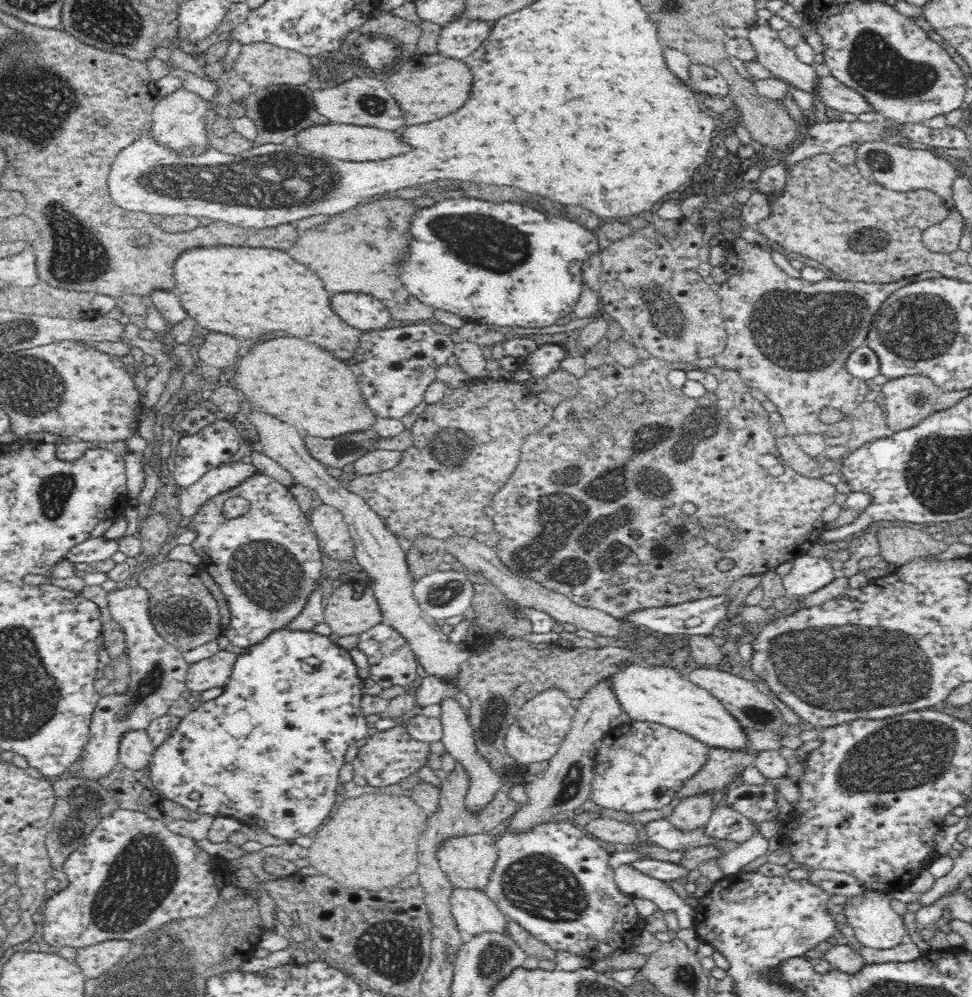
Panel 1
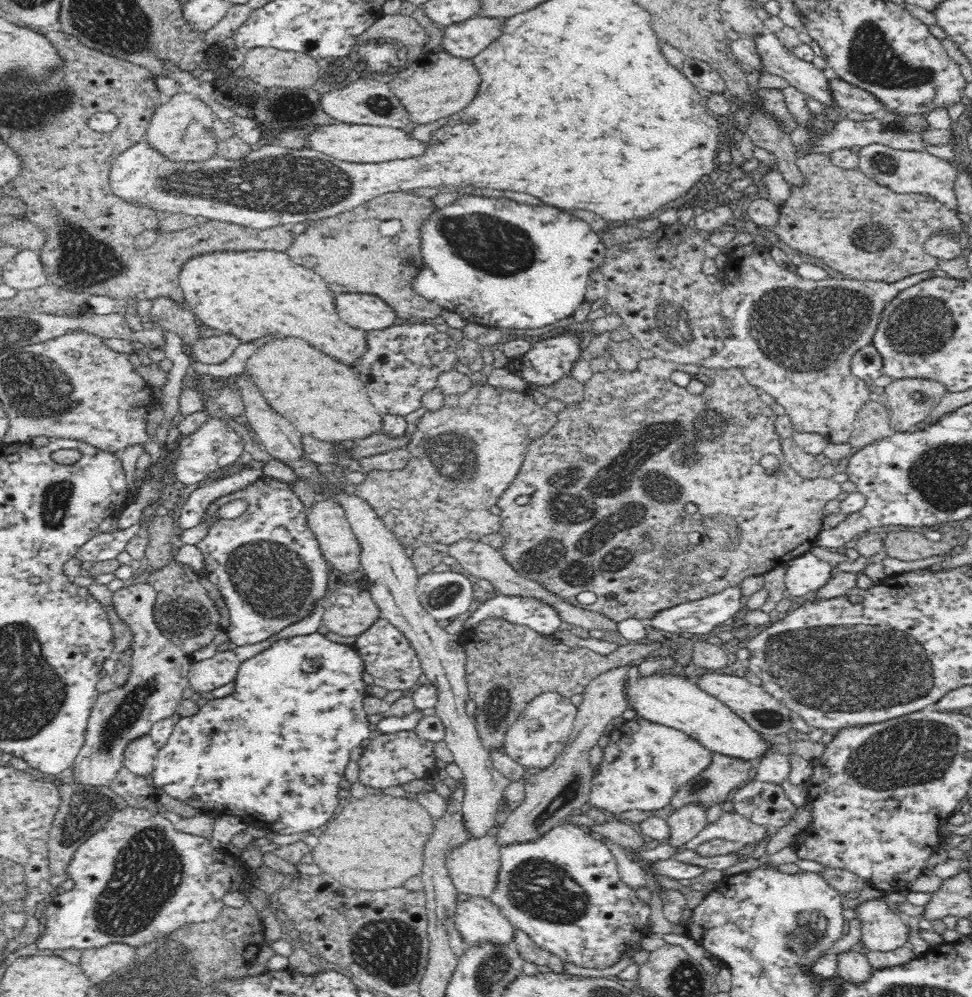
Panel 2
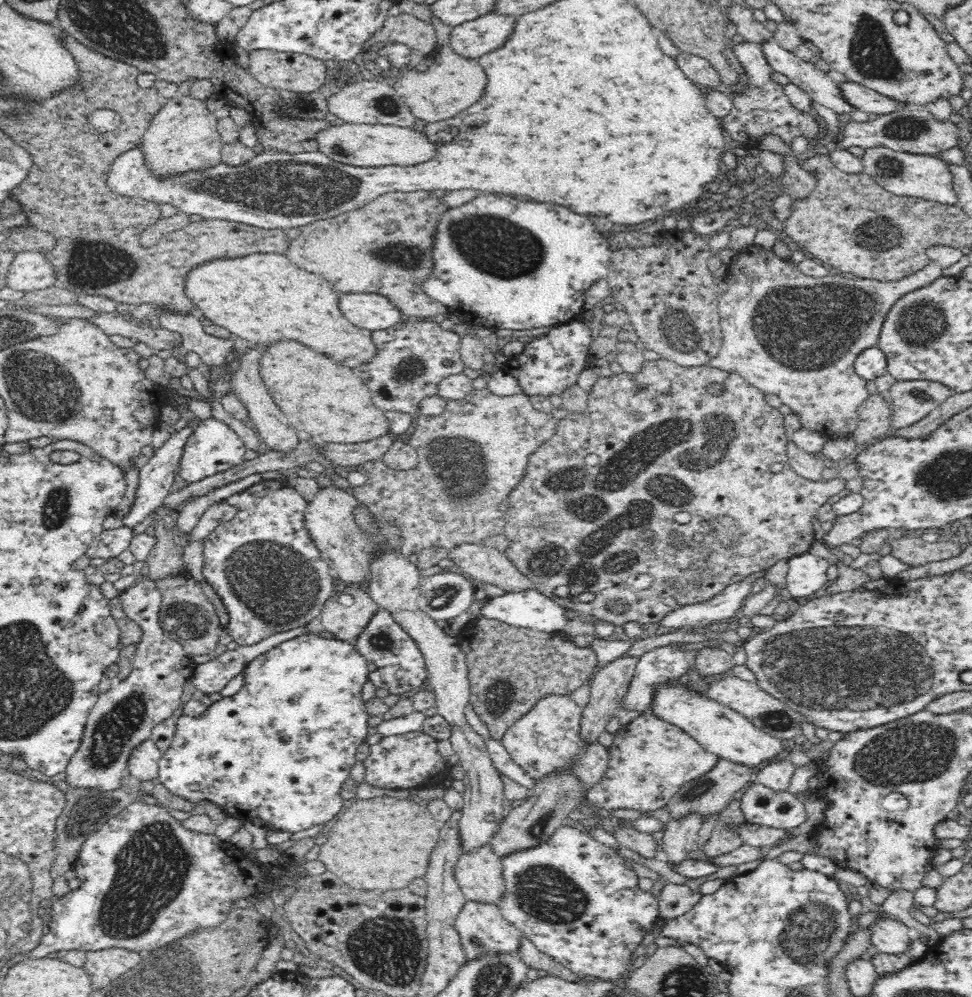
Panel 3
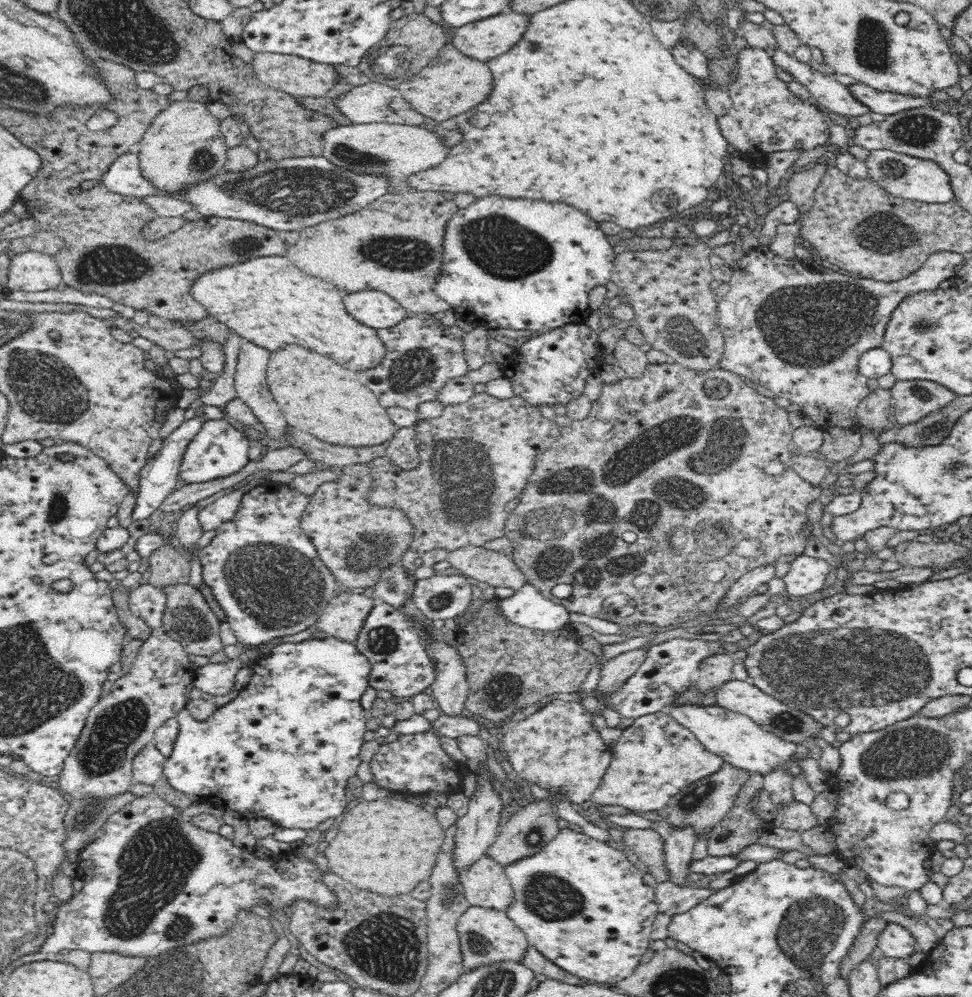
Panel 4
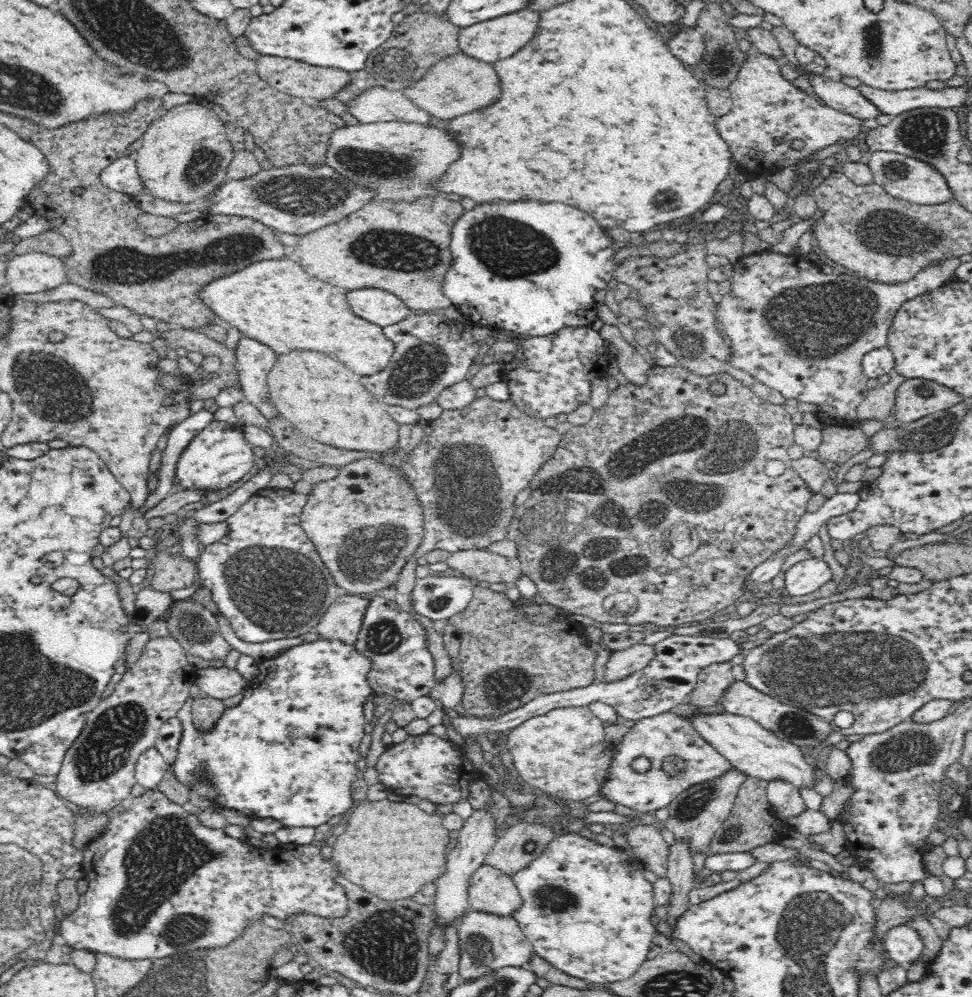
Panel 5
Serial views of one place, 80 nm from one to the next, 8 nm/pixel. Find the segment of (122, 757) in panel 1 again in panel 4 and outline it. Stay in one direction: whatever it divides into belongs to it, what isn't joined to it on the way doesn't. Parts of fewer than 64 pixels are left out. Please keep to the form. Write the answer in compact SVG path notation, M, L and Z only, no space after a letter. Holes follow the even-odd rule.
M146 744L133 760L133 778L139 784L154 786L163 776L165 757L158 751L156 745Z

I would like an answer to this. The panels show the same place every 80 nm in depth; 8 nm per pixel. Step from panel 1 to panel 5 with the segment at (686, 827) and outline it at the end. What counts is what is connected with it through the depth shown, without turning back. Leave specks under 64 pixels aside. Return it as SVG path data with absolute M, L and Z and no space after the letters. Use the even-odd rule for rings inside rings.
M676 840L669 846L667 879L672 883L673 896L667 908L667 918L671 930L676 919L690 908L690 890L694 888L694 863L688 841Z

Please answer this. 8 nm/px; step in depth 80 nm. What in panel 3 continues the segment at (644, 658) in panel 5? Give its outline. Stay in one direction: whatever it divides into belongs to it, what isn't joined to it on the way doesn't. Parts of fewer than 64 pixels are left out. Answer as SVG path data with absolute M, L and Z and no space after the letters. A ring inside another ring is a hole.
M635 656L618 657L601 668L590 684L590 694L588 704L583 707L581 718L581 736L585 742L598 740L598 736L609 727L609 722L613 716L617 716L621 710L620 704L624 700L624 694L628 692L630 680L635 673L638 658Z

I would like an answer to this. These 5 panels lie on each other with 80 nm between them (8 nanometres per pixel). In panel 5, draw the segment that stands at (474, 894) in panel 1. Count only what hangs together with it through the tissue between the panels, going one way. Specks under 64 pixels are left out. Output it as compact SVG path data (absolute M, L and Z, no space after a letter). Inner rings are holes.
M472 910L463 916L457 927L460 949L459 973L464 981L487 975L502 967L527 966L532 953L535 952L516 919L511 916L500 917Z

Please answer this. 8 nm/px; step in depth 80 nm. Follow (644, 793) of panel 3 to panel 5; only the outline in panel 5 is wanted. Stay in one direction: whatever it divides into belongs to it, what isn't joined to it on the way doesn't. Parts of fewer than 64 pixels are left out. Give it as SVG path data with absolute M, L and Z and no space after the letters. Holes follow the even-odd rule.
M670 711L635 721L612 750L609 772L599 791L604 799L640 813L667 808L692 786L720 778L732 770L732 764L705 741L688 720ZM637 758L648 758L648 772L640 774L632 768L631 764Z

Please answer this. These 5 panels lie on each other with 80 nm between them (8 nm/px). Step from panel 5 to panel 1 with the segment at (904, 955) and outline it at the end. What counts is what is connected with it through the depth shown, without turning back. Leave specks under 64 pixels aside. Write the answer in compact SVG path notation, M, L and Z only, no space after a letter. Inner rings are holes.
M867 889L861 894L850 897L841 912L846 916L846 922L855 931L856 940L864 947L889 950L893 946L906 942L907 927L903 916L898 915L890 905L894 899L893 893Z

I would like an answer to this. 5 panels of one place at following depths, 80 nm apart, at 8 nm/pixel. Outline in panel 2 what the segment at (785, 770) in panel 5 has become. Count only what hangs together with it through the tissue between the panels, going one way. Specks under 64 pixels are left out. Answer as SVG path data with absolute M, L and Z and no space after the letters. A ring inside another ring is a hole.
M634 671L633 676L625 682L625 695L629 708L636 711L637 718L684 731L711 753L759 761L760 757L773 751L763 739L764 735L752 730L743 718L723 702L684 677L664 673L644 677Z

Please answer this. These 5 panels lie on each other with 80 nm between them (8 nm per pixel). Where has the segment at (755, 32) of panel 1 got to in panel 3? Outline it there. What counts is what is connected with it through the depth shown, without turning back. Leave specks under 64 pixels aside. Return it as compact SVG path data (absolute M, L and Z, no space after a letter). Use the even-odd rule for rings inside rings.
M774 37L760 45L773 72L786 76L789 82L810 94L813 102L823 104L838 115L850 114L856 109L845 101L839 84L823 70L817 70L814 62L798 58L793 52L782 48Z

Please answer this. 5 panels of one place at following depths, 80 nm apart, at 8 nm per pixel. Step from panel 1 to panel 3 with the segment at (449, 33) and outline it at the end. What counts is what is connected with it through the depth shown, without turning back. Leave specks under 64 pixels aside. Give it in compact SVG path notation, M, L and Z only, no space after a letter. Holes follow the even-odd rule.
M486 13L452 28L450 48L460 56L476 59L500 48L514 32L516 16Z

